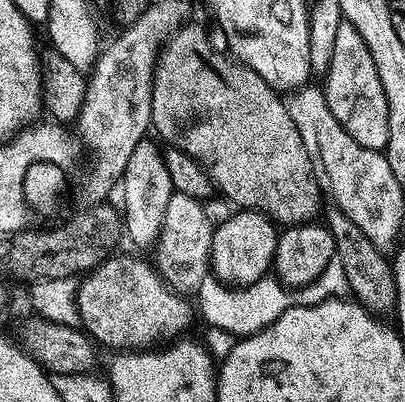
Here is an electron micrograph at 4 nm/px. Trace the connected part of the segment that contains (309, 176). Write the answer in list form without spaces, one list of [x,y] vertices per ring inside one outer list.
[[[193,22],[176,28],[158,50],[151,89],[152,130],[158,131],[168,146],[178,147],[195,160],[209,174],[210,184],[216,190],[218,187],[234,203],[234,208],[263,211],[278,225],[316,220],[323,207],[323,187],[315,174],[313,159],[303,145],[303,137],[299,137],[299,129],[291,121],[286,100],[280,99],[278,88],[263,81],[255,69],[237,62],[224,50],[216,51],[209,44],[208,33]]]

